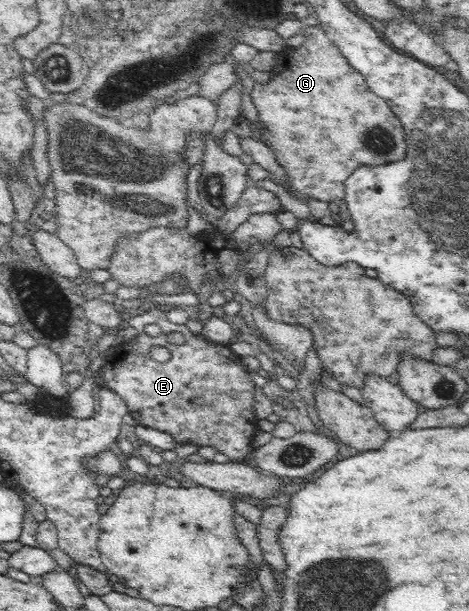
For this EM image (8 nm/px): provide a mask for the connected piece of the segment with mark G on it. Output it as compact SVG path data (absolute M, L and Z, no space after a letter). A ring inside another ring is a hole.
M317 24L305 28L302 33L306 37L305 42L297 48L287 49L280 56L275 67L276 79L260 87L254 85L254 91L250 91L259 115L258 124L250 124L250 127L259 132L260 142L274 152L276 162L288 176L290 190L287 191L295 199L306 205L307 200L330 203L344 199L344 181L349 179L356 167L378 166L404 159L407 144L403 125L392 108L368 87L365 77L349 65L323 28Z

